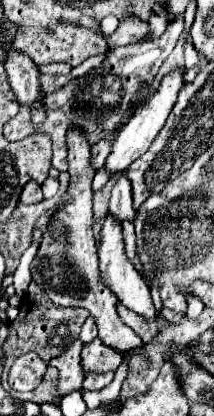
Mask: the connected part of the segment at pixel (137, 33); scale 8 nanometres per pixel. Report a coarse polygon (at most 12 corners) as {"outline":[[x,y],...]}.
{"outline":[[125,19],[112,35],[109,49],[143,41],[151,35],[149,23]]}

